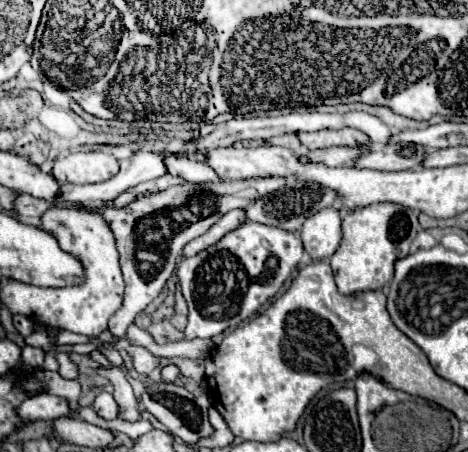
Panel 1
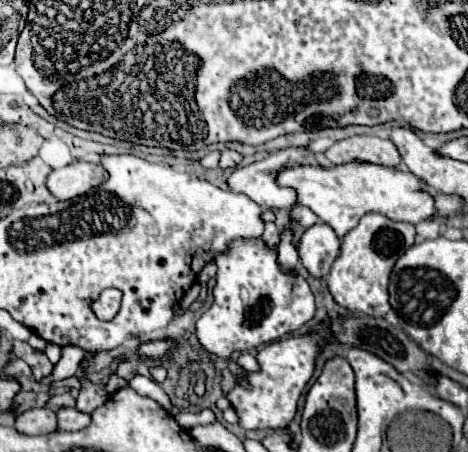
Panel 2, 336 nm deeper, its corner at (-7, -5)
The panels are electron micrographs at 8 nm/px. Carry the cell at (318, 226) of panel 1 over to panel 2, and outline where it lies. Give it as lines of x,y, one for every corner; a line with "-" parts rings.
317,223
303,233
297,251
309,275
325,279
341,251
341,243
329,225

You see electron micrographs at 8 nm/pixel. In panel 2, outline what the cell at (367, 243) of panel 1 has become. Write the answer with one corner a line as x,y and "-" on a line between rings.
379,213
363,215
357,227
353,227
341,239
341,253
335,259
327,279
327,287
333,299
353,313
365,313
369,317
385,317
387,311
391,309
387,295
389,273
395,261
413,243
415,243
415,227
411,223
391,221

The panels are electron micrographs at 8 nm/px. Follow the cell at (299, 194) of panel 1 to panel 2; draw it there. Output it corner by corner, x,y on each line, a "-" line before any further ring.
283,231
281,233
281,243
277,247
277,261
279,261
279,267
285,273
293,273
295,271
299,255
297,255
295,245
291,245
291,231

